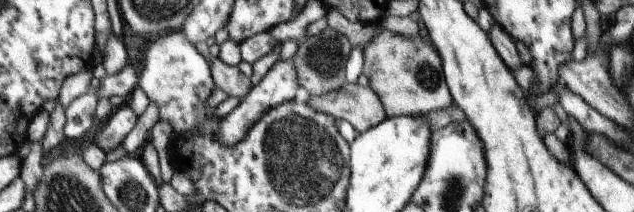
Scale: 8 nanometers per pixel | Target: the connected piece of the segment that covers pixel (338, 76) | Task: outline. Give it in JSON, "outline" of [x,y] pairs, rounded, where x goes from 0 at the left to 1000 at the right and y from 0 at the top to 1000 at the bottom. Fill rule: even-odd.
{"outline":[[[521,123],[497,170],[476,189],[468,208],[468,236],[461,264],[468,396],[483,420],[489,453],[508,458],[535,425],[544,387],[543,321],[552,236],[554,212],[546,170],[527,146]]]}

